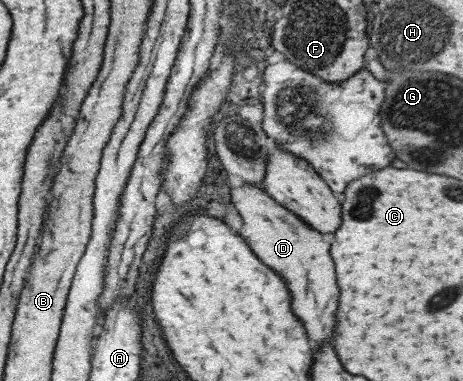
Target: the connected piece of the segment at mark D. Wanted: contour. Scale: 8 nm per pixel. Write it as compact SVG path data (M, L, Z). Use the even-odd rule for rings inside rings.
M243 183L242 186L231 187L230 193L231 200L243 220L243 226L240 230L241 237L247 239L251 251L259 260L262 260L263 264L267 264L281 278L284 278L292 294L291 310L303 320L303 324L309 332L307 336L311 340L315 340L317 346L323 340L331 340L331 336L333 336L331 332L333 332L333 326L335 326L335 310L337 310L339 288L337 288L337 280L335 280L335 264L329 256L329 242L324 242L323 235L318 230L312 229L312 226L304 223L304 220L280 205L266 189Z

